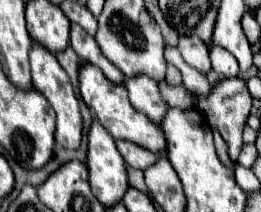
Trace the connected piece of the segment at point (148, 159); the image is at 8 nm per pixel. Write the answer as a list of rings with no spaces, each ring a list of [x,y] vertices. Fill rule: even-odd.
[[[117,140],[116,146],[120,151],[120,155],[124,157],[124,161],[134,169],[142,169],[144,171],[148,165],[152,165],[158,159],[152,151],[142,149],[142,147],[138,147],[138,145],[126,140]]]

